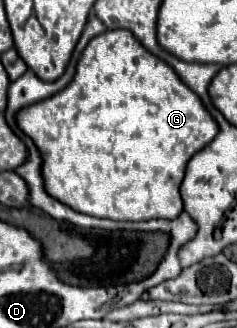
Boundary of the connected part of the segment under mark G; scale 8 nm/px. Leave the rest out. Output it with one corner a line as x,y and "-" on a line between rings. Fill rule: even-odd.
106,30
92,38
82,52
70,86
54,94
54,98
38,102
38,106
28,106
16,116
16,122
42,152
46,192
82,214
110,220
176,218
184,210
180,184
186,164
218,134
218,124
198,94
166,62
146,52
130,30

